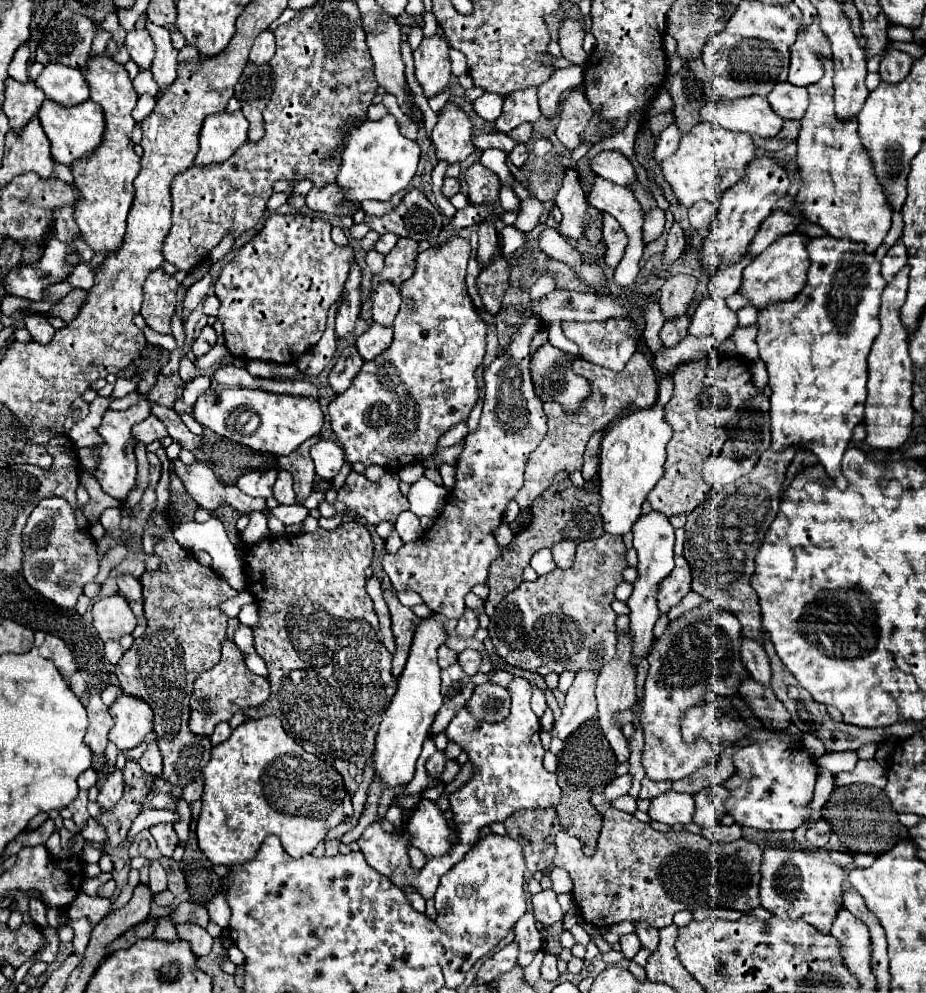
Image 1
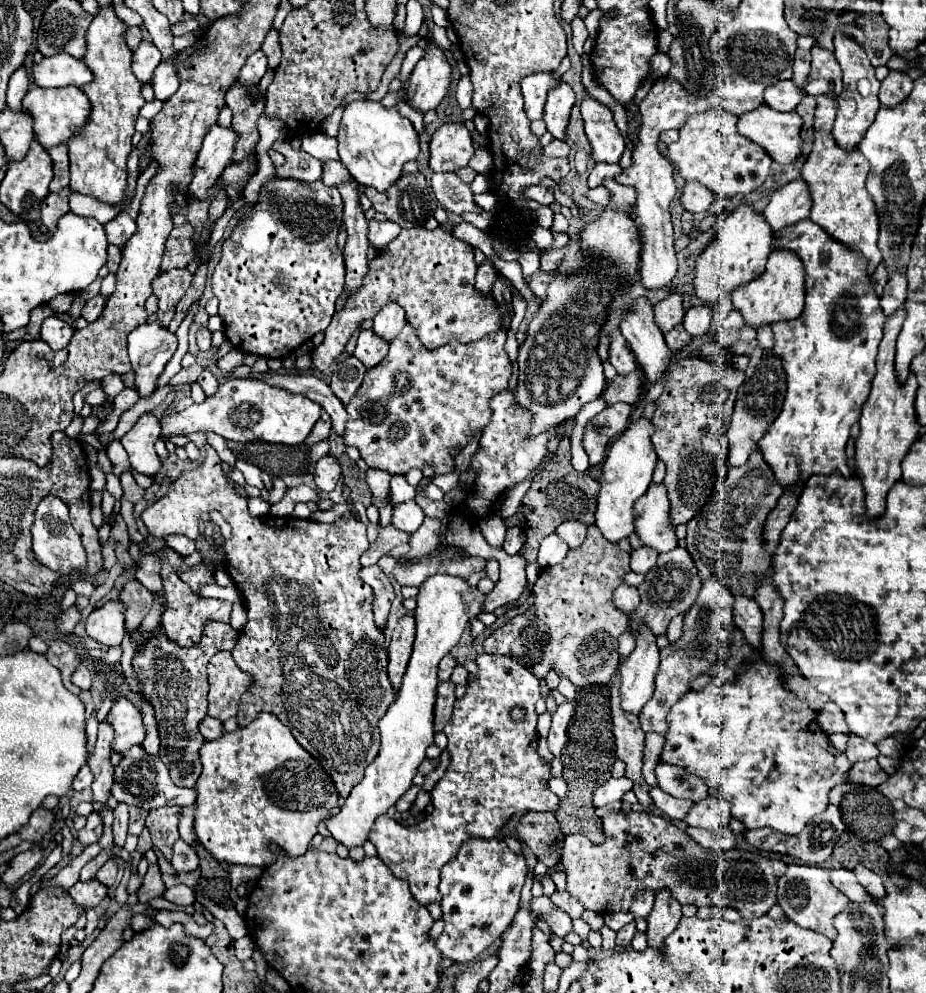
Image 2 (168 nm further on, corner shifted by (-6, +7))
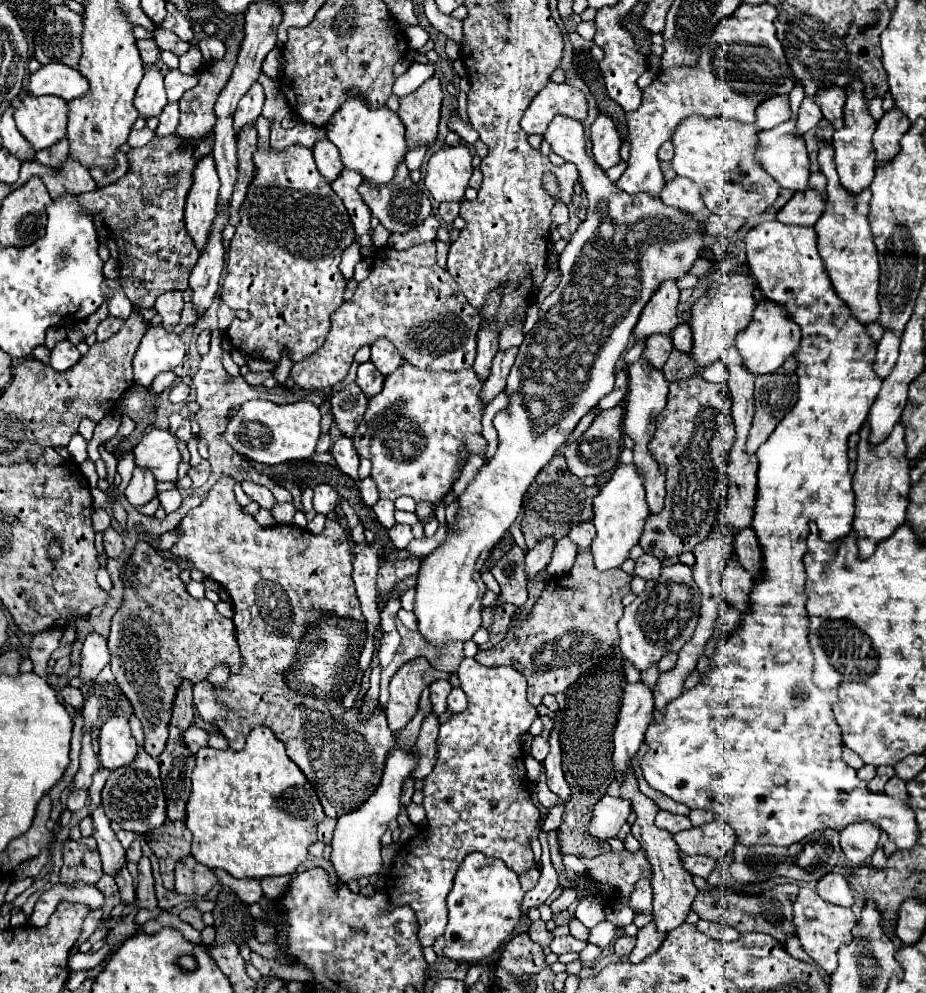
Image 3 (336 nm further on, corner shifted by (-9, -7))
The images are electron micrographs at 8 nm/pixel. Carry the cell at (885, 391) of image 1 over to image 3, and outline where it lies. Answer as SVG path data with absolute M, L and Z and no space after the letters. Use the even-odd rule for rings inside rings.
M868 422L860 428L860 444L858 444L858 460L854 480L854 494L856 494L856 516L854 516L854 530L858 534L858 552L860 558L870 558L878 542L892 536L892 532L906 522L906 506L908 506L908 490L910 490L910 460L906 458L906 444L904 444L904 424L898 422L890 436L882 442L872 446L870 444L870 426Z

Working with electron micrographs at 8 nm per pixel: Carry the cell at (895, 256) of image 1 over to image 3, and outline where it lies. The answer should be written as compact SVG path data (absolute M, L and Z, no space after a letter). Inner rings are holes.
M886 328L878 342L878 354L876 354L876 374L880 374L882 378L886 378L894 368L898 360L898 346L900 346L900 334Z

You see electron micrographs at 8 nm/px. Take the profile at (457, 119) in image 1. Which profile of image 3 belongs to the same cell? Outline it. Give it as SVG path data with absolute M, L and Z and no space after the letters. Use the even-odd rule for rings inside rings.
M464 144L444 146L428 160L424 182L436 202L462 200L472 170L472 154Z

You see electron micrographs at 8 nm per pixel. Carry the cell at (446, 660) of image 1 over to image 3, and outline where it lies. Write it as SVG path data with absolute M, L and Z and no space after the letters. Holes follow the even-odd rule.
M436 680L430 684L430 700L434 706L434 714L442 714L446 710L446 698L450 694L452 686L448 680Z

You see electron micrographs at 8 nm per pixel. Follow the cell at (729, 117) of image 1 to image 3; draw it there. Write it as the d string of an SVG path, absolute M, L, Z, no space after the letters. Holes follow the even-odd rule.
M792 122L776 130L762 130L756 144L756 160L782 186L802 192L810 176L810 156L800 136L792 136Z

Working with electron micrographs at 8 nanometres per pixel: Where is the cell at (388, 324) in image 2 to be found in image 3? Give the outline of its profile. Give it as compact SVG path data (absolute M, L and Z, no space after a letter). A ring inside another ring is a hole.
M380 338L380 340L376 340L376 344L372 344L370 360L376 364L376 368L384 376L388 376L390 372L394 372L400 366L402 356L400 356L400 352L396 352L396 346L390 340Z

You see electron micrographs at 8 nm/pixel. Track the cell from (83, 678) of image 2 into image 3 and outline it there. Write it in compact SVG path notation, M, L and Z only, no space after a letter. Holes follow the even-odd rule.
M66 686L66 688L62 688L60 696L62 696L62 700L64 700L66 704L70 704L70 706L74 706L74 708L84 706L84 696L82 696L82 690L80 690L80 688Z

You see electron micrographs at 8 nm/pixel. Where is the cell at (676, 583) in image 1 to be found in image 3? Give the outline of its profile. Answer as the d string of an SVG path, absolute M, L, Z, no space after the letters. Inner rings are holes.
M674 564L662 568L658 580L648 580L642 594L624 608L624 616L618 622L620 650L628 662L640 672L658 662L666 652L680 652L680 648L692 638L696 622L700 618L700 588L692 578L692 568L686 564Z

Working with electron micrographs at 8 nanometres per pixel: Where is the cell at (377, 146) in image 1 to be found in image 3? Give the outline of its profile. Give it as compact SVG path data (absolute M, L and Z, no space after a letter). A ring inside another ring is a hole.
M348 98L340 106L340 110L332 116L332 120L326 126L326 136L340 150L340 160L344 168L360 172L372 188L380 188L392 182L398 164L404 162L408 152L404 138L406 128L398 114L390 112L386 106L370 110L360 98Z

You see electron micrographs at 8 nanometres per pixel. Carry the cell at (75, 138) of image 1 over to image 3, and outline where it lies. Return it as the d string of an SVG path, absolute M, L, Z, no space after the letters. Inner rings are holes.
M26 96L16 106L16 126L32 148L44 150L66 136L68 102L58 96Z

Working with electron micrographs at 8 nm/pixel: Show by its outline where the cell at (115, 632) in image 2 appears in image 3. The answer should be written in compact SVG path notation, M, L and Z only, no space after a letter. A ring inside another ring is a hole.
M96 632L88 634L82 646L82 668L80 668L80 678L84 680L84 686L82 686L84 696L88 692L88 684L94 682L94 678L108 664L108 660L110 660L110 652L108 652L106 638Z

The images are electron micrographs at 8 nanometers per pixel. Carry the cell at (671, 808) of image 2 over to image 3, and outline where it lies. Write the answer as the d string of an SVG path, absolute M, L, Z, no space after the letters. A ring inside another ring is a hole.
M660 810L658 816L656 816L656 826L664 828L664 830L668 830L672 834L676 834L680 830L692 828L692 822L690 822L688 816L676 816L676 814L670 814L666 810Z

